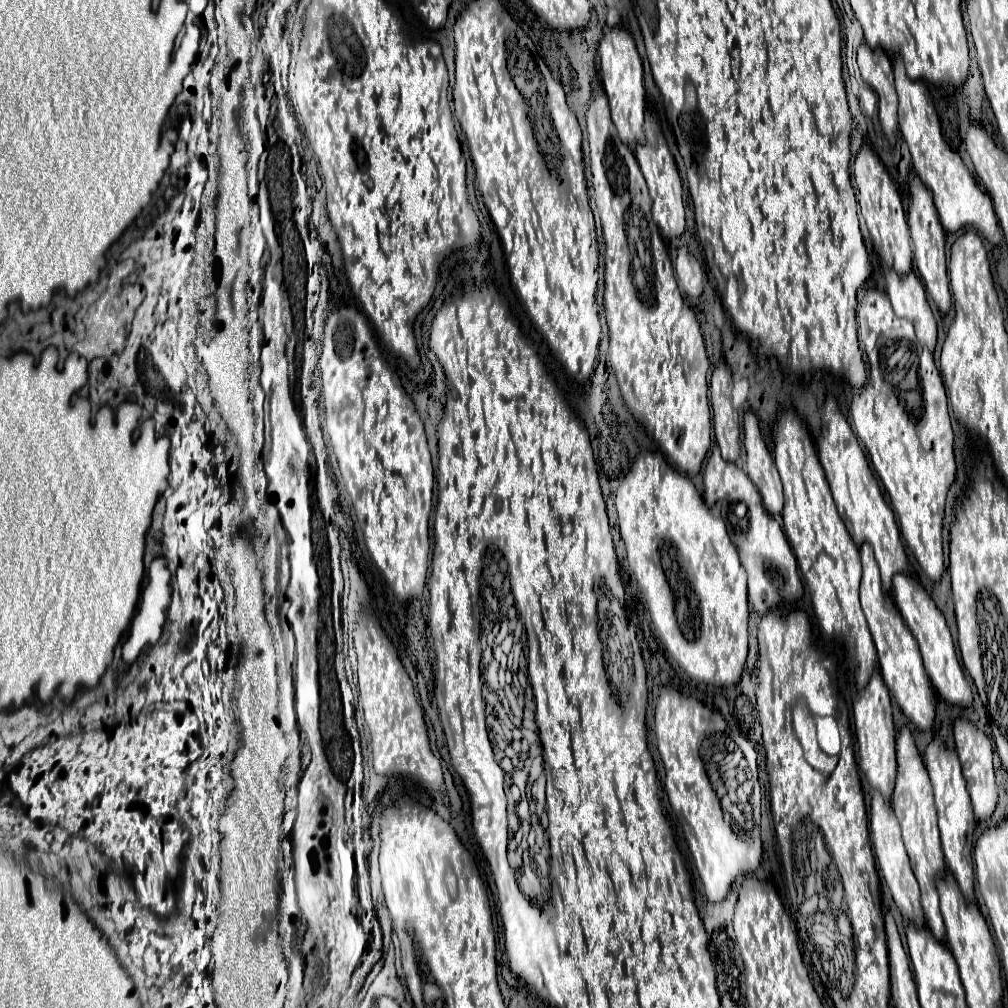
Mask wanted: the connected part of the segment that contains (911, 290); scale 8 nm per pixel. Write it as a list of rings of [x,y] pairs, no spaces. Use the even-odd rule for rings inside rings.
[[[885,268],[885,278],[887,278],[887,296],[893,304],[895,314],[899,318],[911,320],[915,326],[917,340],[933,352],[937,342],[937,322],[927,304],[921,280],[913,272],[909,272],[907,282],[903,282],[889,268]]]

